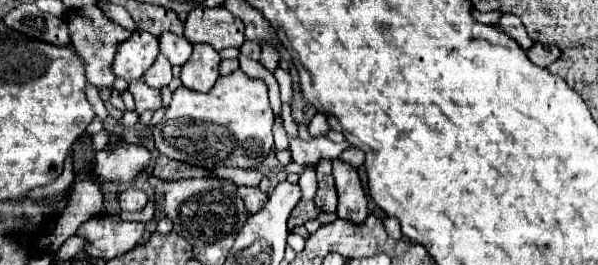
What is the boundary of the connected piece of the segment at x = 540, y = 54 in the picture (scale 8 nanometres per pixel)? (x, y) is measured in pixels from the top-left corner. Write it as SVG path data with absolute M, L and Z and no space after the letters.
M535 44L531 50L527 50L527 56L531 58L533 64L547 68L549 64L553 64L555 60L559 60L561 52L557 50L557 46L545 46L545 44Z

